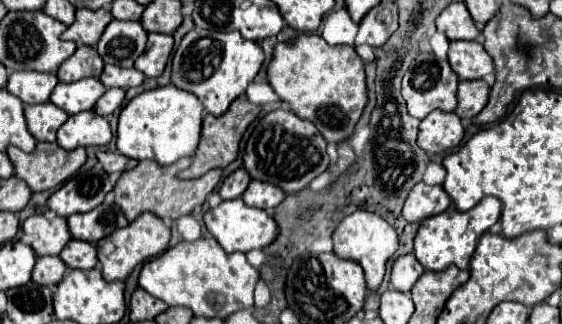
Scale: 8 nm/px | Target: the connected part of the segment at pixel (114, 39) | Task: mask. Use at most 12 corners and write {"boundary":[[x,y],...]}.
{"boundary":[[113,19],[97,43],[105,63],[133,67],[145,51],[139,21]]}

